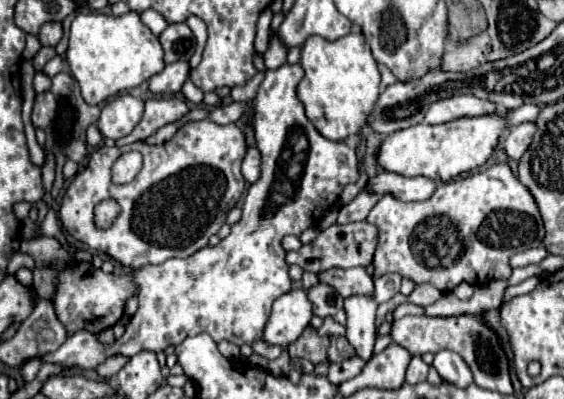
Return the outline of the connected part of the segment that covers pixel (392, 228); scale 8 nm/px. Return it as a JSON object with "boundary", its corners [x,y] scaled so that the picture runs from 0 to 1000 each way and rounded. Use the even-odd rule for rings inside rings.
{"boundary":[[[897,409],[872,414],[812,454],[780,459],[770,489],[755,504],[716,509],[695,489],[684,489],[660,519],[652,554],[674,574],[674,604],[663,634],[670,694],[681,684],[709,684],[734,709],[766,709],[787,734],[801,729],[819,704],[858,714],[869,699],[901,699],[908,689],[904,644],[940,619],[961,614],[965,599],[965,564],[954,514],[947,509],[940,474],[918,454]]]}

